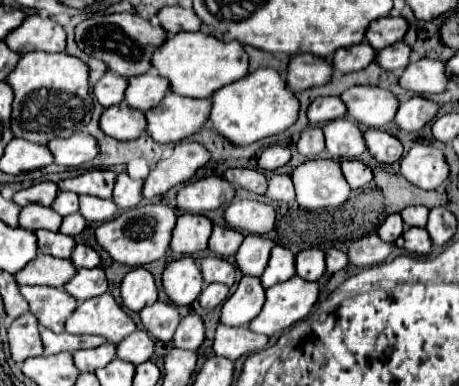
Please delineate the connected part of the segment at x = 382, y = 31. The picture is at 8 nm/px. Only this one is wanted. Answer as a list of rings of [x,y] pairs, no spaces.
[[[381,17],[379,21],[371,21],[365,31],[365,41],[375,49],[389,47],[401,41],[407,33],[407,21],[403,17]]]

